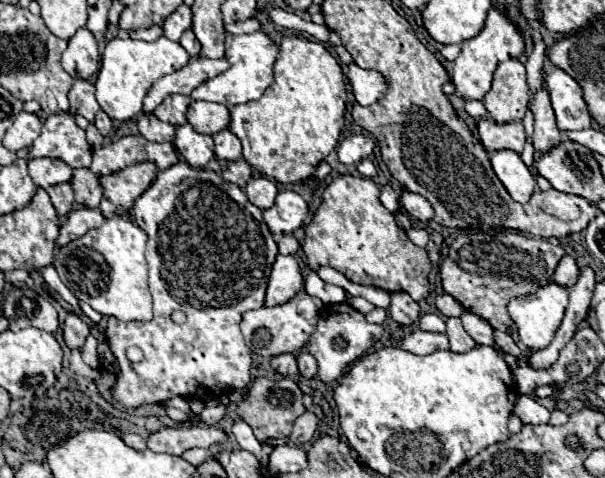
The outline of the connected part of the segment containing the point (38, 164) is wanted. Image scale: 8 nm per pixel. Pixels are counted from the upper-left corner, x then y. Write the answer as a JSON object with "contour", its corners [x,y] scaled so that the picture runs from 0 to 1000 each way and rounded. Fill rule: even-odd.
{"contour":[[[53,333],[46,341],[46,362],[53,379],[69,395],[119,379],[119,349],[106,345],[99,333]]]}

